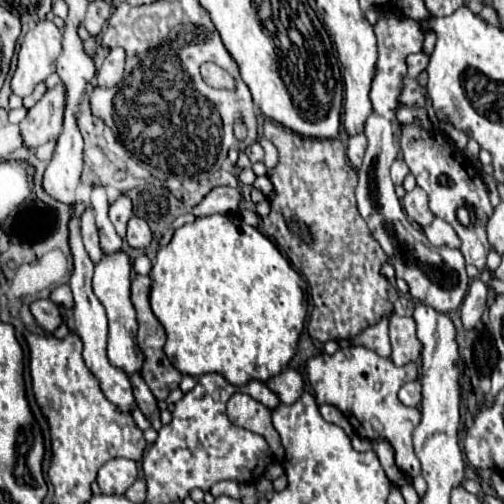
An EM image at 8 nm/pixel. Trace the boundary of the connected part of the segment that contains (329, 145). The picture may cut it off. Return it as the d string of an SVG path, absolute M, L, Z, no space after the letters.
M272 120L264 122L264 138L278 148L280 160L274 170L268 170L268 178L274 184L274 200L270 202L270 214L262 218L262 226L310 284L314 310L310 314L308 334L320 342L352 340L362 330L374 326L382 316L392 314L392 304L398 300L398 290L380 274L380 268L388 256L372 238L364 218L358 214L354 198L358 176L346 160L346 148L340 140L306 138Z

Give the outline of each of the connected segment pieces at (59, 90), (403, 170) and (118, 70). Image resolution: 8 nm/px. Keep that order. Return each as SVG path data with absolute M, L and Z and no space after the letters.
M62 84L46 90L46 94L28 110L28 116L20 122L24 144L28 148L38 148L48 142L50 136L56 138L62 132L66 108L66 90Z
M398 158L394 164L392 164L392 182L394 184L402 184L404 178L408 174L408 168L406 168L406 162L402 158Z
M112 48L106 56L102 68L98 70L96 82L100 88L118 87L123 79L126 52L122 48Z

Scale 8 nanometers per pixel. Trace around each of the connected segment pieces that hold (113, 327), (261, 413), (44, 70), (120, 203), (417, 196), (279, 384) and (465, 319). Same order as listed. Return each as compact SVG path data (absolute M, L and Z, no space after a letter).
M118 252L118 256L102 256L102 260L96 264L96 270L94 270L94 292L108 314L108 328L110 328L108 360L112 366L120 368L128 376L138 374L144 364L144 354L136 340L136 332L138 332L136 310L130 300L130 270L132 270L130 258L124 252Z
M236 392L228 400L228 418L230 418L232 424L236 424L240 428L246 428L246 430L252 430L256 434L262 434L266 438L266 442L270 444L274 458L278 462L284 460L284 448L282 448L278 432L272 426L270 410L266 406L258 404L248 394Z
M40 20L30 28L18 52L18 68L12 78L12 90L18 96L32 94L38 82L44 82L56 70L56 58L62 52L62 32L50 20Z
M120 196L112 206L110 206L110 220L118 232L120 238L126 236L126 222L132 218L132 202L128 196Z
M416 186L412 192L406 192L402 204L404 204L406 214L408 214L414 222L418 222L420 226L428 226L428 224L432 224L432 220L436 218L436 216L432 214L432 210L428 208L428 196L426 196L426 192L422 192L422 188L418 188L418 186Z
M286 368L274 380L268 380L266 386L280 398L282 404L294 404L298 400L298 396L302 394L304 382L302 382L302 376L296 370Z
M476 278L470 282L470 288L468 288L468 294L462 302L462 308L460 308L460 316L462 316L462 324L466 330L474 330L474 326L478 324L484 308L486 308L486 296L488 296L488 288L486 284Z

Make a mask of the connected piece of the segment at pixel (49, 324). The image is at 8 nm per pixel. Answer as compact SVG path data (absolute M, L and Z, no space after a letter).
M36 300L30 304L30 310L32 310L36 322L42 324L48 332L56 332L58 326L62 324L60 308L52 300Z

